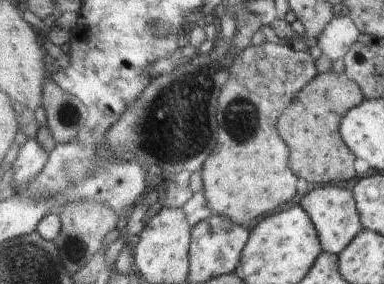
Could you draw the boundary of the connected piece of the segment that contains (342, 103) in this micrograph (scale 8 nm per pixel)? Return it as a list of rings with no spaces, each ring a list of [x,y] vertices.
[[[334,71],[319,74],[307,85],[304,93],[300,92],[300,97],[286,109],[284,117],[280,119],[280,133],[284,133],[284,137],[288,137],[288,143],[292,145],[292,165],[298,167],[296,173],[300,173],[300,177],[308,179],[310,183],[346,183],[358,177],[358,171],[354,167],[358,157],[342,139],[340,123],[348,112],[365,101],[366,95],[357,81],[348,77],[348,74]]]

